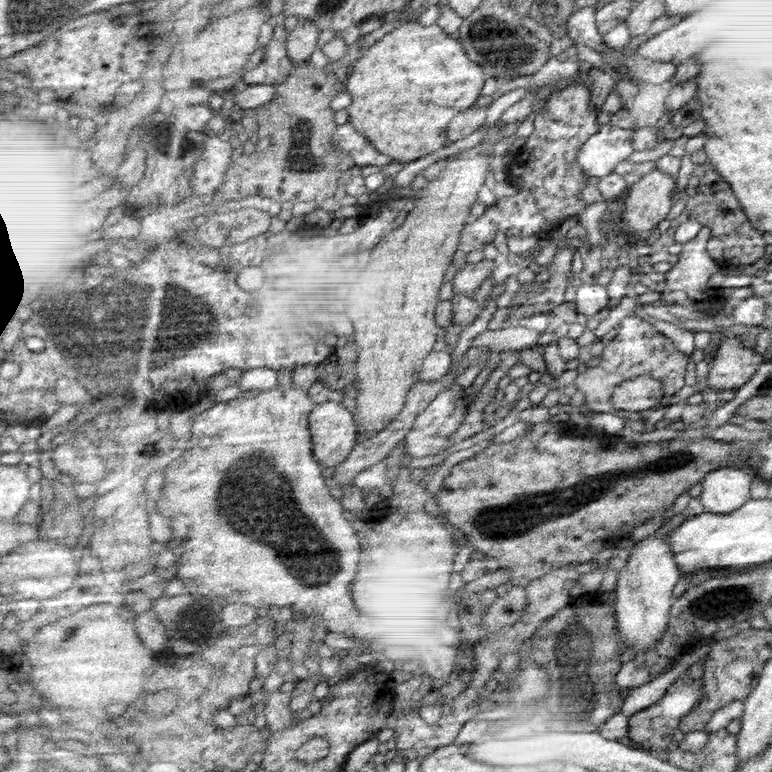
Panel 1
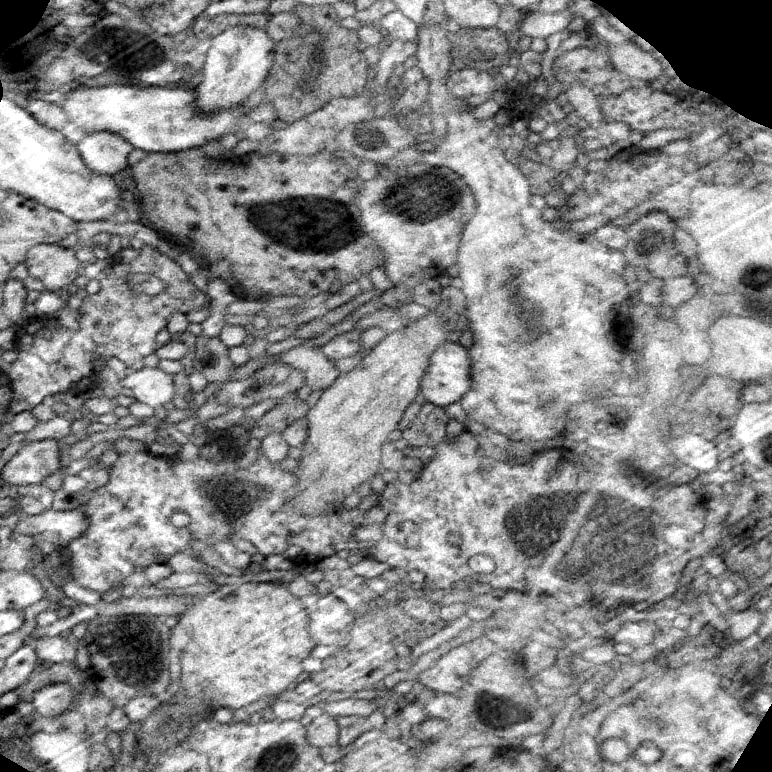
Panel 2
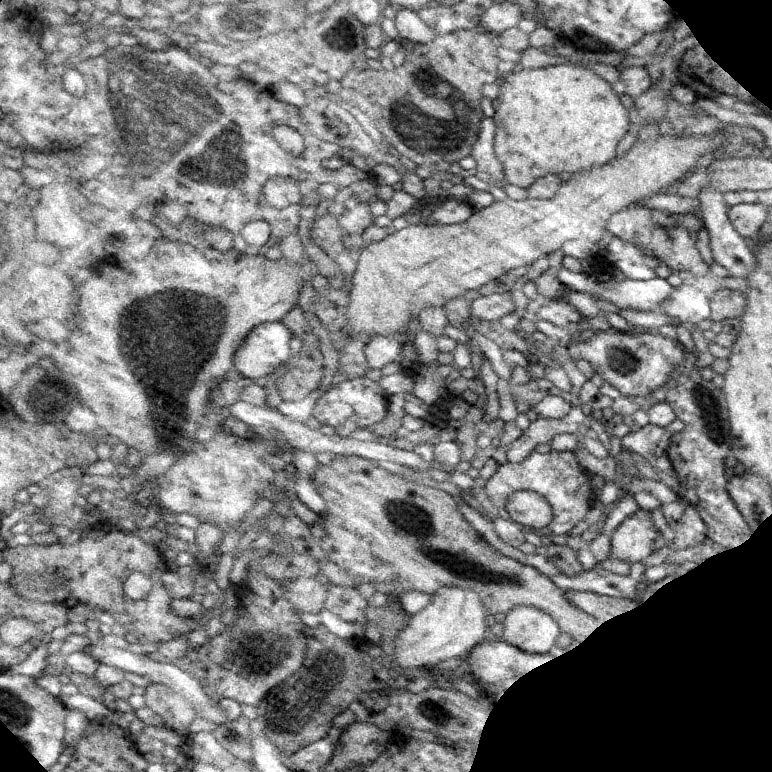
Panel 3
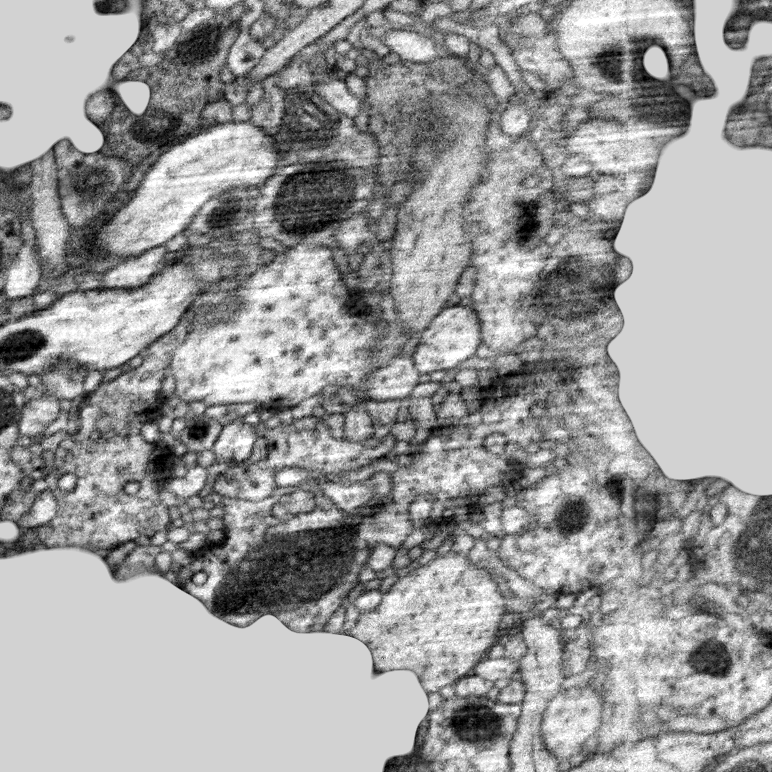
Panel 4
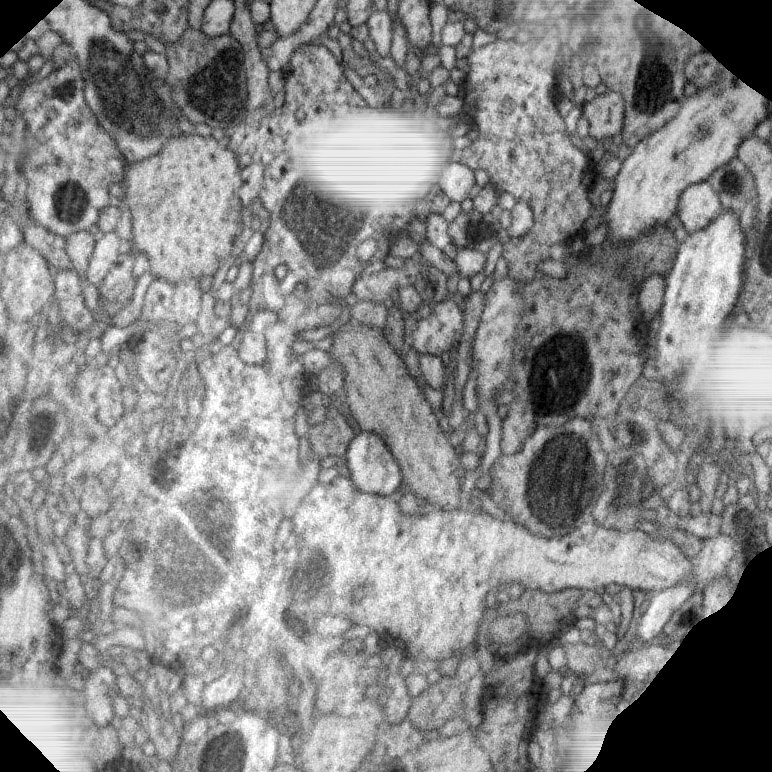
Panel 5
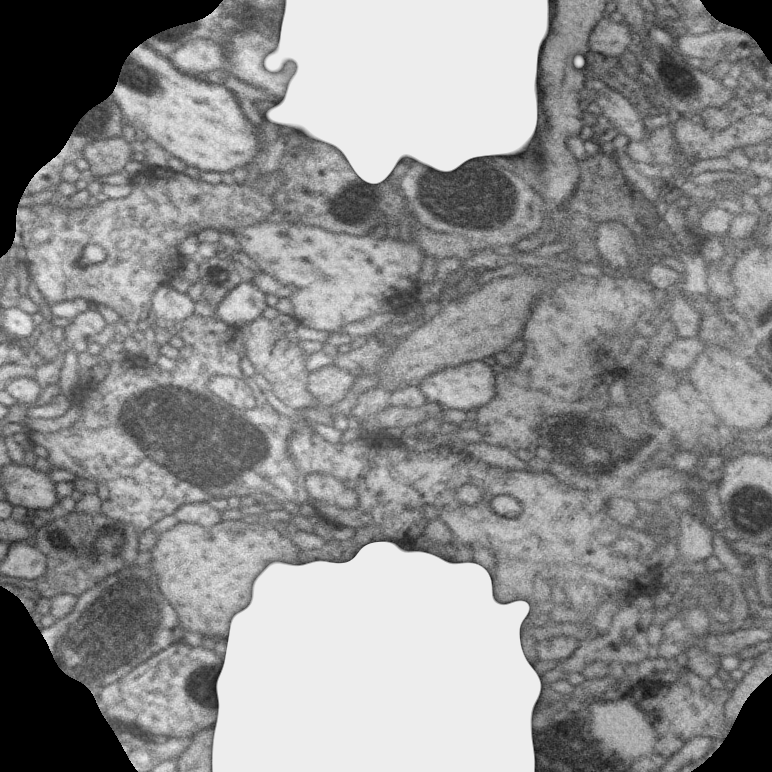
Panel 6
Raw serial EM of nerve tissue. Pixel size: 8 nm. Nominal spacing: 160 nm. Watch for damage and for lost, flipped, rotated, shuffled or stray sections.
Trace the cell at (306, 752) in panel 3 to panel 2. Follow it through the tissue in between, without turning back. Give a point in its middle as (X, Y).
(238, 5)

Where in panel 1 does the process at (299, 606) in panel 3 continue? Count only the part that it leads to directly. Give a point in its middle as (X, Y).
(508, 607)

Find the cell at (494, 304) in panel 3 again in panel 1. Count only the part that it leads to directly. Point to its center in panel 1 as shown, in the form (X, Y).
(465, 280)

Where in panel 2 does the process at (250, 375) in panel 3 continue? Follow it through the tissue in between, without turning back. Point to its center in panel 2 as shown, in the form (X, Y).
(447, 380)

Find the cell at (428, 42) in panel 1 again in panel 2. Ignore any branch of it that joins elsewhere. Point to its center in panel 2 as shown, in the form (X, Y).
(240, 644)

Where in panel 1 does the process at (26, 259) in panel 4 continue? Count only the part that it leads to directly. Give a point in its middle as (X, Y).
(724, 490)

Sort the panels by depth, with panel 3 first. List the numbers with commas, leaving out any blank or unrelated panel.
3, 1, 2, 5, 6, 4

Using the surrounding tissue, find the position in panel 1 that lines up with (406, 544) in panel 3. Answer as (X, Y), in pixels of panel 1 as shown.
(567, 498)

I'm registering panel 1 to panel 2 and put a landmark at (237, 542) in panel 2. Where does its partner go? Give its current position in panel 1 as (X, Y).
(451, 193)

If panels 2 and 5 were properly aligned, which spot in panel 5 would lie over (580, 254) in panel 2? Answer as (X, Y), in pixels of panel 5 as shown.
(457, 624)

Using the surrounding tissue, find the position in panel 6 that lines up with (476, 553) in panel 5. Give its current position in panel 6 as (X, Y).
(546, 277)

